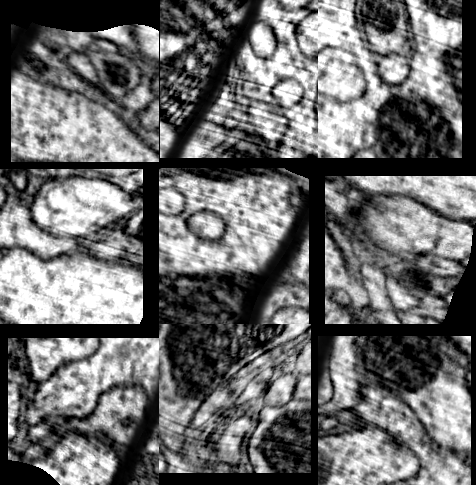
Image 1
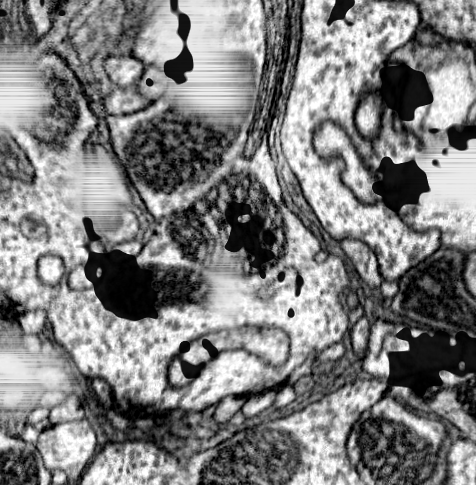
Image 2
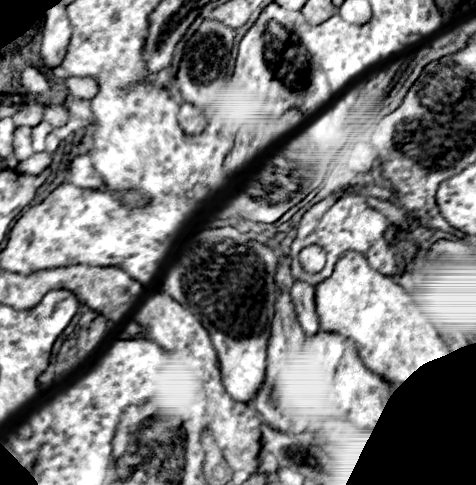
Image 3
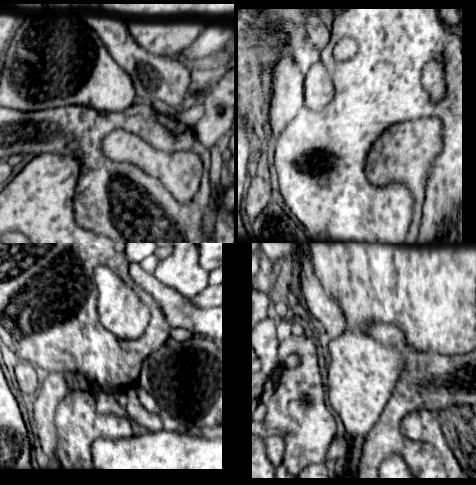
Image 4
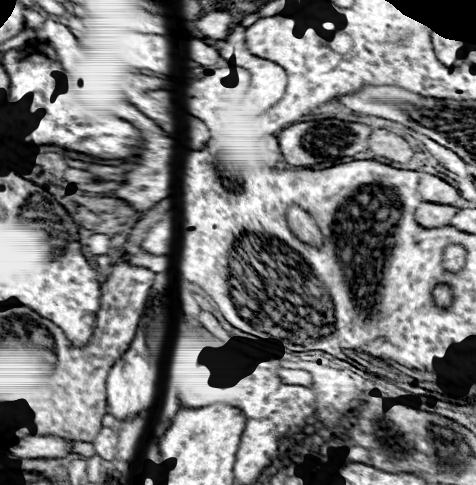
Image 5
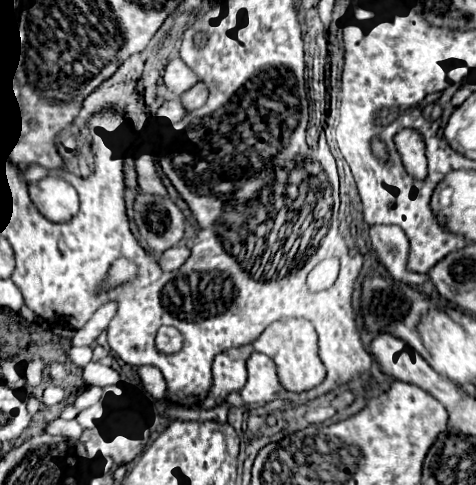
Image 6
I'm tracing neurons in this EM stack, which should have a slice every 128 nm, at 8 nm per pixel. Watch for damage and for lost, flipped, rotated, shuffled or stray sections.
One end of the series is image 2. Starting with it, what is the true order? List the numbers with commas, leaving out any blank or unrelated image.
2, 6, 1, 5, 3, 4

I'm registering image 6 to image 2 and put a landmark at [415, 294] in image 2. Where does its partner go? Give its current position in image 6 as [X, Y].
[462, 286]

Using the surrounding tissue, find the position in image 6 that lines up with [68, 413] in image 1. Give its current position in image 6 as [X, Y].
[184, 406]

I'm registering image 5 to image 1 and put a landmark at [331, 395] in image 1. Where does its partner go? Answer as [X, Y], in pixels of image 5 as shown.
[139, 266]

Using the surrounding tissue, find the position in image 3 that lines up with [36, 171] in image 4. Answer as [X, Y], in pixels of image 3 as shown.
[121, 350]

